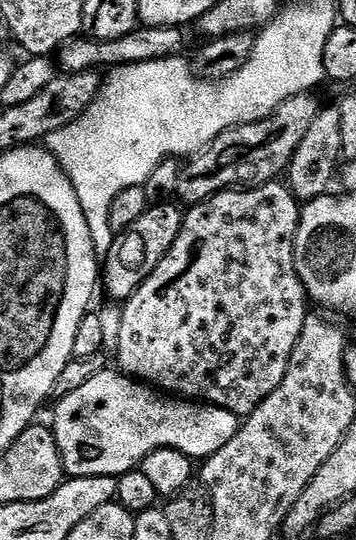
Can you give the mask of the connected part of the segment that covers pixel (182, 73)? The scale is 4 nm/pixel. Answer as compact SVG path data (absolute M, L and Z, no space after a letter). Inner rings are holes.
M274 17L272 23L262 29L256 36L251 51L251 59L247 59L247 63L243 63L243 67L239 67L239 71L235 71L235 75L231 75L222 81L205 81L202 77L197 77L191 68L188 60L184 61L184 56L168 57L167 59L159 59L151 63L139 63L138 65L122 65L110 77L104 78L101 91L97 98L91 103L91 107L78 121L73 121L67 127L63 127L58 133L52 133L47 138L47 148L53 154L60 164L62 171L69 177L71 183L75 187L75 195L79 197L79 207L83 207L83 215L87 219L87 227L91 231L91 239L93 247L98 254L104 255L109 252L109 248L113 245L113 237L109 231L109 208L115 199L115 195L119 195L119 191L123 191L132 185L144 185L147 175L151 175L151 171L155 171L155 167L161 161L170 159L189 159L194 155L206 149L209 144L223 131L234 129L236 125L246 125L247 123L255 123L259 119L263 119L267 115L271 115L280 107L282 101L287 97L294 97L297 94L312 92L321 81L326 80L325 68L323 67L323 49L326 46L327 39L330 37L331 31L336 28L337 17Z

